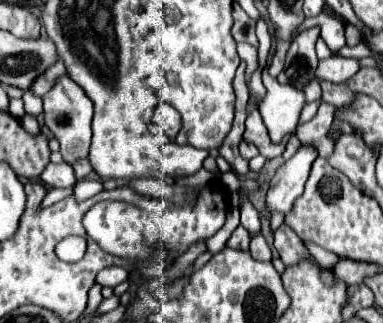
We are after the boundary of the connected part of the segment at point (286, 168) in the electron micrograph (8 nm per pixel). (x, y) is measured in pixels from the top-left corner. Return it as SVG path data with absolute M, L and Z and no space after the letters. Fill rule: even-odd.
M304 144L298 154L294 154L284 166L278 168L274 178L270 180L270 188L266 194L266 206L272 212L288 214L294 208L294 202L302 196L304 184L308 180L308 172L312 162L316 160L316 148Z

